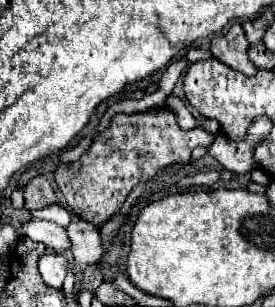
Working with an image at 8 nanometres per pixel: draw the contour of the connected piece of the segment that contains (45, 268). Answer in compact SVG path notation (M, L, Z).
M48 251L44 257L40 257L38 267L40 267L40 275L46 285L54 289L62 289L64 277L68 273L68 259L62 253Z

